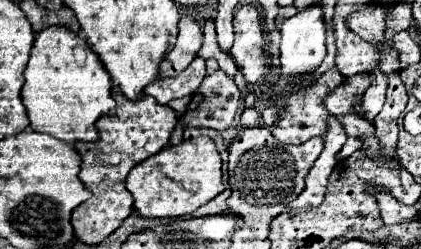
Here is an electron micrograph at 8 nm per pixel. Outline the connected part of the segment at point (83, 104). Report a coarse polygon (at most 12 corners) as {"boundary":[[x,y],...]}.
{"boundary":[[63,26],[37,34],[21,100],[29,128],[99,140],[107,70]]}

